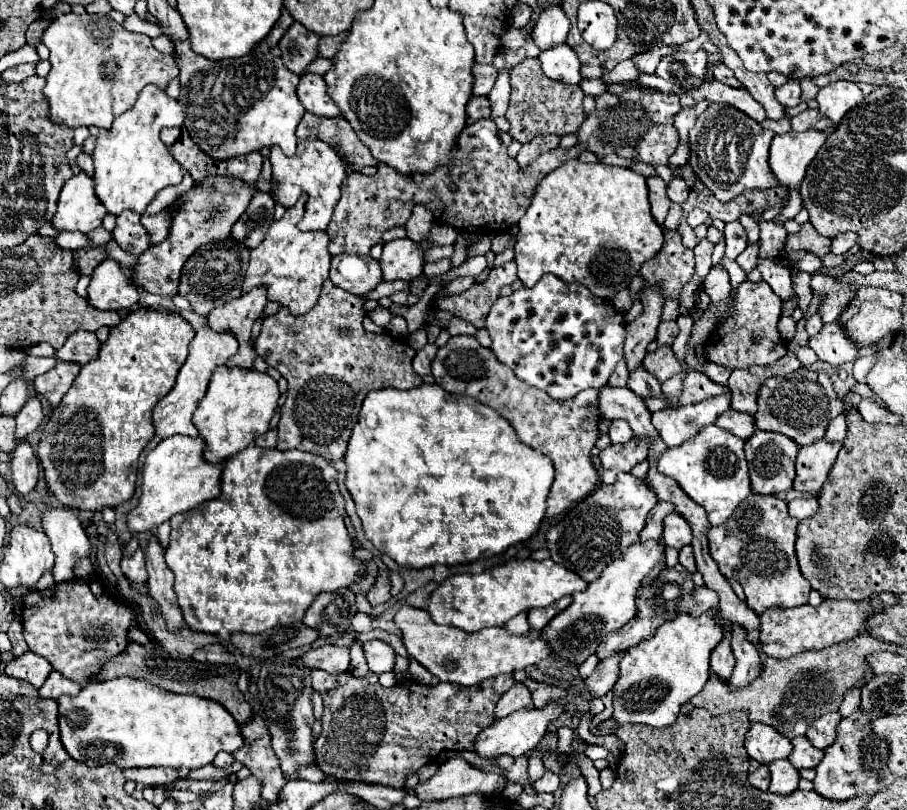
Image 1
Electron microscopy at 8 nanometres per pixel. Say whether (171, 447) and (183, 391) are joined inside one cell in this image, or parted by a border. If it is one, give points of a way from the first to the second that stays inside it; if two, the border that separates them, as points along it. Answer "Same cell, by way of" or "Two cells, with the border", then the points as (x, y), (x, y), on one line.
Two cells, with the border (162, 440), (165, 440), (166, 438), (171, 438), (175, 435), (184, 435), (191, 437), (196, 437), (199, 435)

